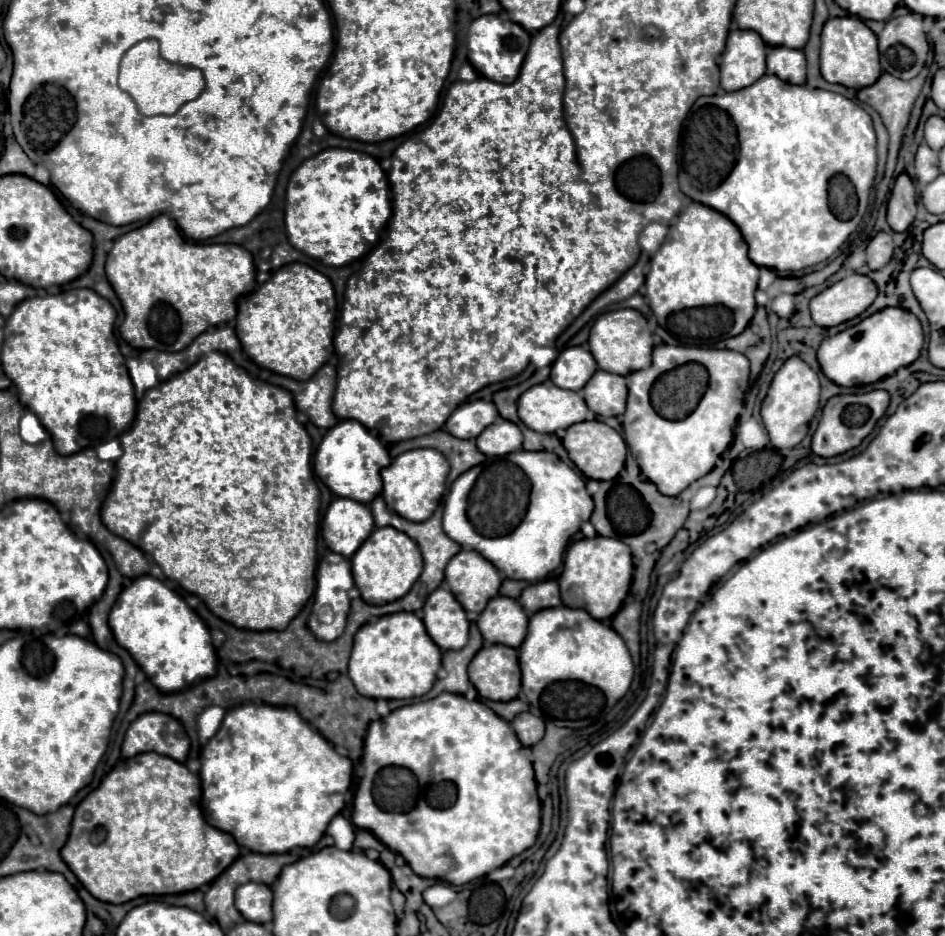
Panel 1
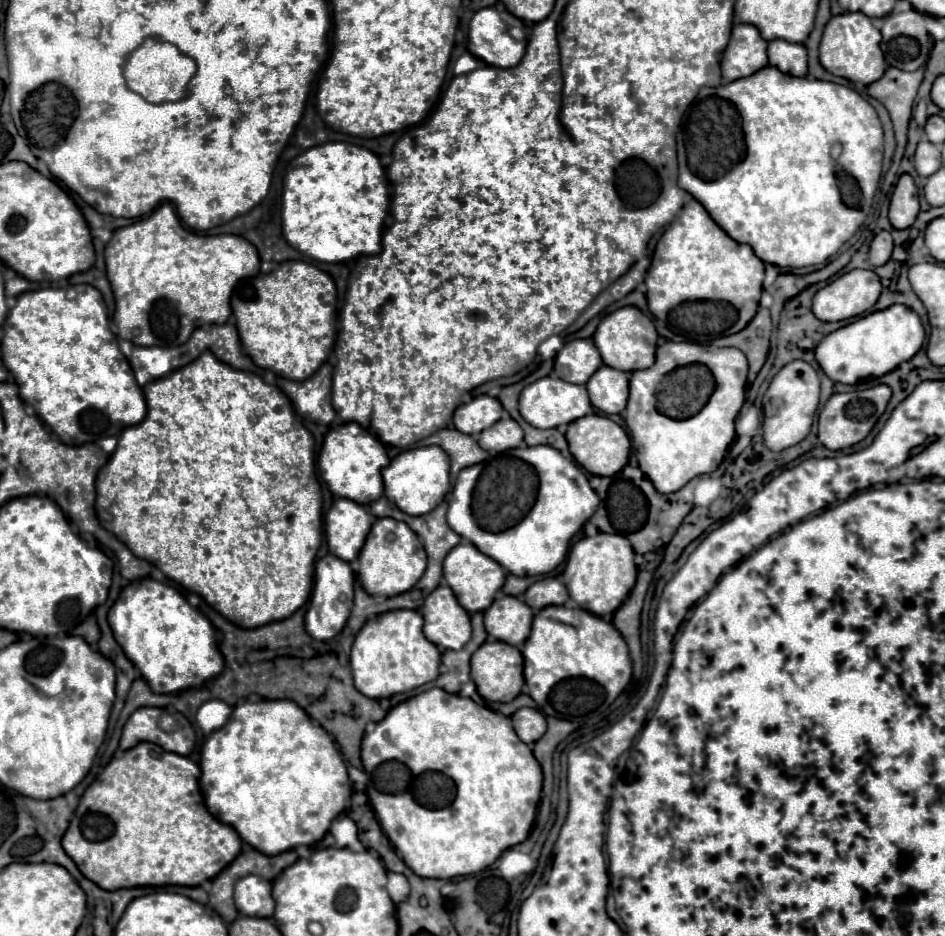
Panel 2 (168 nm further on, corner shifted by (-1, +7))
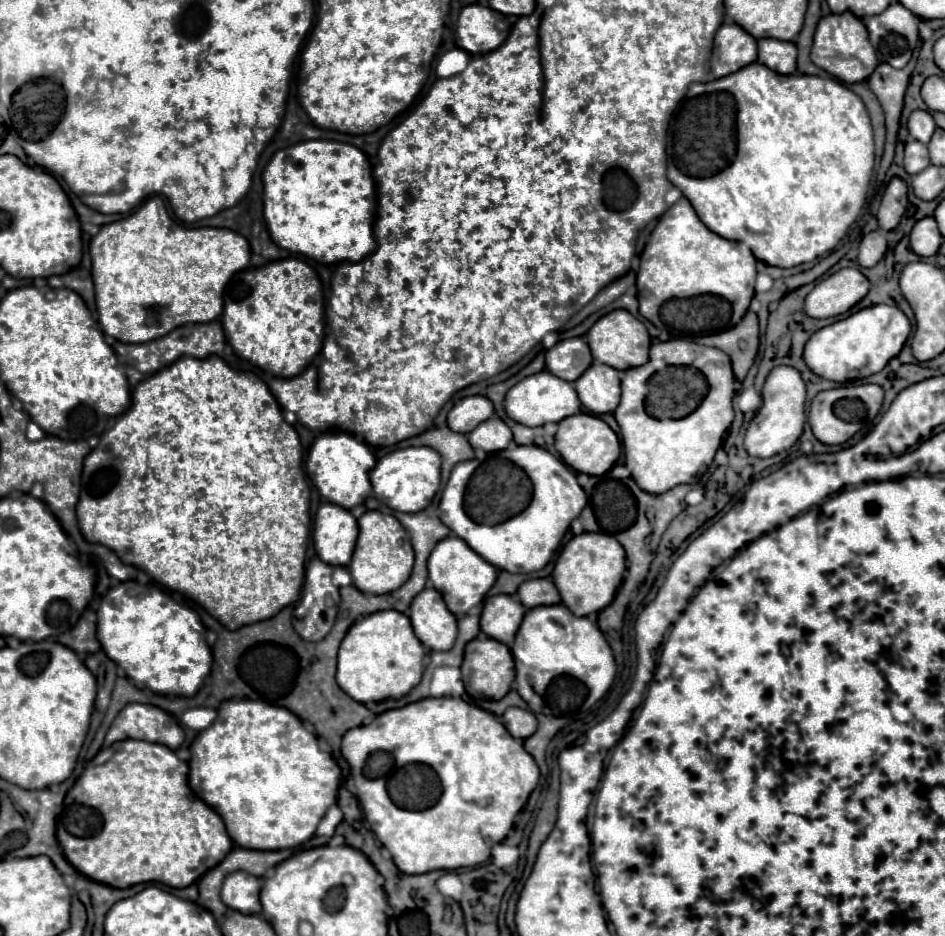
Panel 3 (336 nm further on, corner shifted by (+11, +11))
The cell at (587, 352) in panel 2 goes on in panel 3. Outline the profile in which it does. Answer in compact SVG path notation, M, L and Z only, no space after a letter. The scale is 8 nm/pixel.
M583 336L563 339L545 353L547 369L565 381L575 381L591 361L591 351Z

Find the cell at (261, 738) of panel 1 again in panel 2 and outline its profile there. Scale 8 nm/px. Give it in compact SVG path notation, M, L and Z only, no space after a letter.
M263 699L263 701L257 701L257 703L243 701L243 703L235 705L229 723L225 727L221 727L219 731L211 733L209 739L205 741L199 765L201 765L201 781L199 781L199 785L201 785L201 791L203 791L205 805L207 805L209 813L215 815L219 821L235 827L235 831L241 835L241 839L245 843L249 843L251 847L255 847L257 851L261 851L265 855L279 855L279 853L295 849L299 845L313 845L313 843L321 841L325 837L325 833L329 831L331 821L345 811L345 803L351 797L347 767L345 767L345 761L343 761L335 741L329 737L329 733L321 725L313 723L313 719L295 701L289 701L289 699L275 699L275 701Z

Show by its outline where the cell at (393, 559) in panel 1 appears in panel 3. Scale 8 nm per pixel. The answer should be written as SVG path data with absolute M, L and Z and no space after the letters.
M365 511L359 517L359 539L349 563L353 585L359 591L383 595L399 589L409 579L413 561L415 553L409 543L407 531L393 515L383 515L381 511Z

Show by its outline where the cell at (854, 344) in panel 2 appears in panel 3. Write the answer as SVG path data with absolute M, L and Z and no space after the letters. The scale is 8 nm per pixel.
M873 305L819 329L807 341L803 357L807 367L823 379L837 383L855 381L881 371L889 363L889 359L897 357L909 333L911 333L911 323L899 307Z

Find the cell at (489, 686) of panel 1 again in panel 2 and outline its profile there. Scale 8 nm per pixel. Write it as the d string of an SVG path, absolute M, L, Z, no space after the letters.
M485 641L471 657L471 679L485 701L499 701L499 703L513 701L521 693L521 687L523 687L521 651L503 641Z

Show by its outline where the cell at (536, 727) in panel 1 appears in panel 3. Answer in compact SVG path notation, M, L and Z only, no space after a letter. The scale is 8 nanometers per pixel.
M509 707L503 713L503 725L515 739L527 739L537 729L537 717L529 709Z

